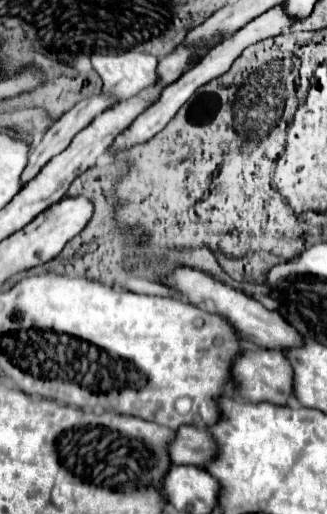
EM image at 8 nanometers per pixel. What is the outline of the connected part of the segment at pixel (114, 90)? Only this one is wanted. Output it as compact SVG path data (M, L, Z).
M134 50L116 56L94 54L92 66L104 82L102 94L112 98L110 108L158 84L158 60L152 54Z

